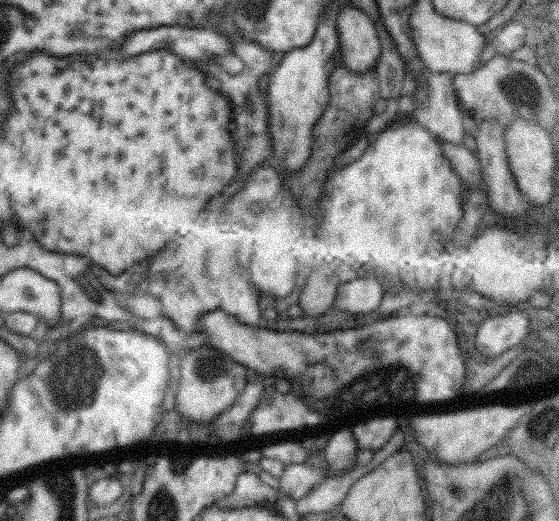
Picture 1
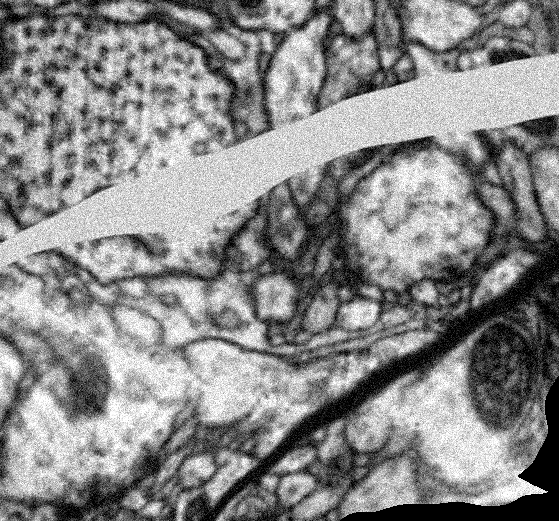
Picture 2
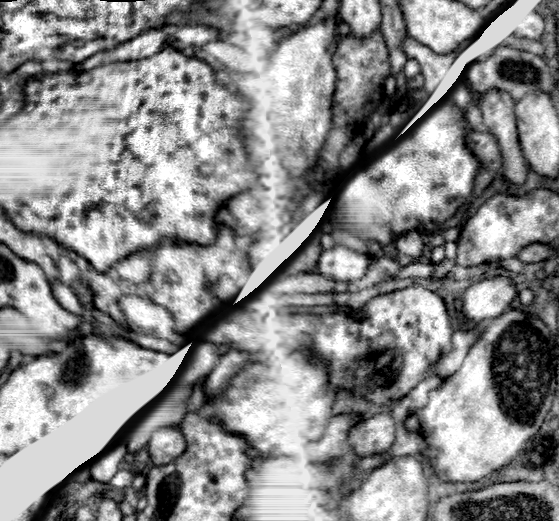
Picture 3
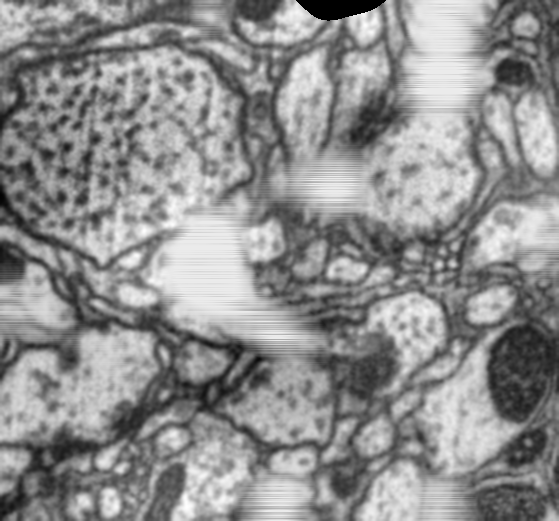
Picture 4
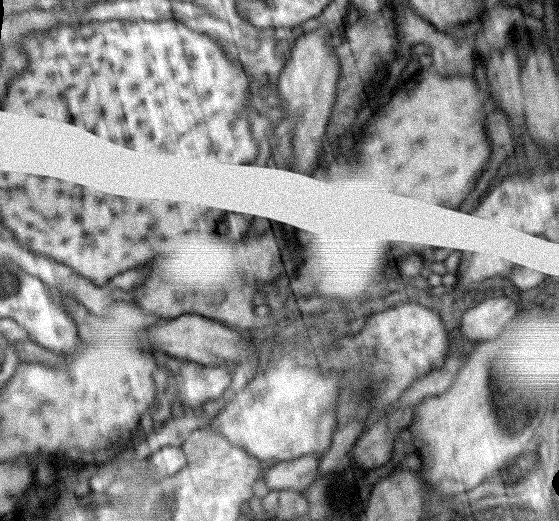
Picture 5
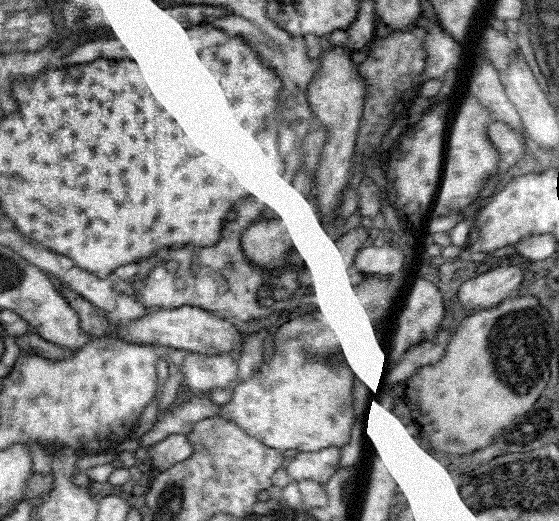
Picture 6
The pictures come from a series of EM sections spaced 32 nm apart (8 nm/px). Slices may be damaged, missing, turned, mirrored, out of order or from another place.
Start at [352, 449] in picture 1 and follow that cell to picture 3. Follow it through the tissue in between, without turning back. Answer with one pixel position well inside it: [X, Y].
[333, 446]

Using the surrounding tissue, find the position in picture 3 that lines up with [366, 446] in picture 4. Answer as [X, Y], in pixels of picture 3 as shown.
[366, 440]

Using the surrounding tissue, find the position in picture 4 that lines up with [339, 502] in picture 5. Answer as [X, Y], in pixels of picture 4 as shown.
[342, 489]

